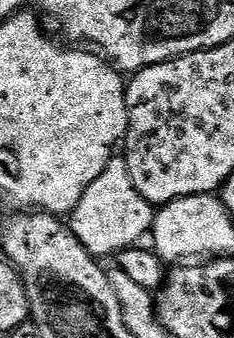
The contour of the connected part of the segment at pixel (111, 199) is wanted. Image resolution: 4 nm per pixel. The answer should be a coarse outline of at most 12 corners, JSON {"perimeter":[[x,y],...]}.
{"perimeter":[[115,157],[67,222],[89,255],[152,232],[154,204]]}

